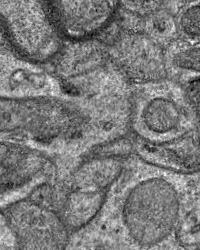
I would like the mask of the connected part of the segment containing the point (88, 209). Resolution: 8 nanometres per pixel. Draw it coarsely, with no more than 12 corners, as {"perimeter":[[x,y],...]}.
{"perimeter":[[74,189],[59,214],[70,229],[99,211],[105,190]]}

